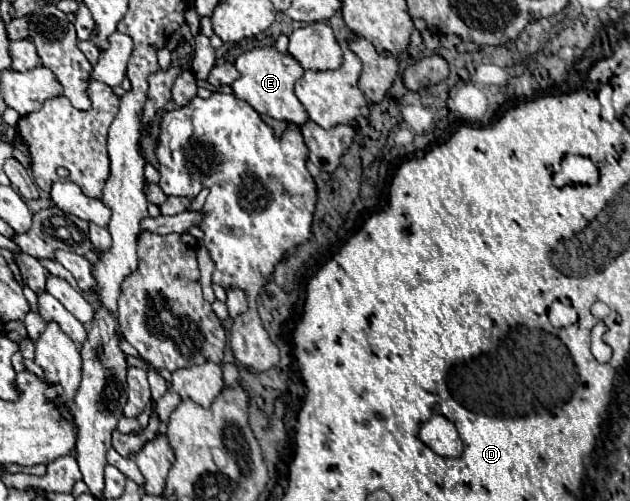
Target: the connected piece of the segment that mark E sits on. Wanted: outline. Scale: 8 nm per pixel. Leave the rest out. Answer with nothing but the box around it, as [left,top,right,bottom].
[231,45,307,125]

